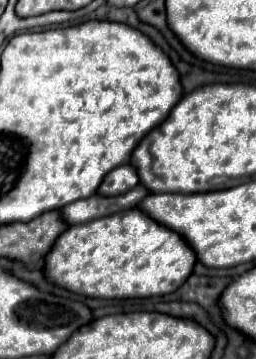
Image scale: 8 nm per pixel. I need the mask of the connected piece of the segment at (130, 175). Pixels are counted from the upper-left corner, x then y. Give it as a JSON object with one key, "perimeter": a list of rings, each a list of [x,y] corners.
{"perimeter":[[[123,164],[105,176],[105,180],[97,192],[101,196],[117,196],[119,192],[127,192],[127,190],[135,188],[135,184],[139,184],[137,168],[131,164]]]}

